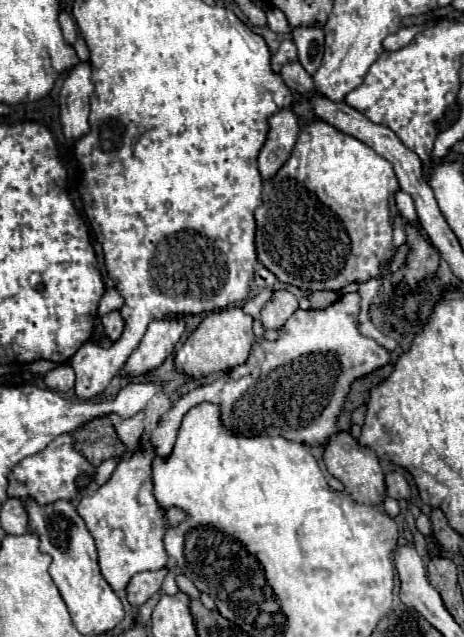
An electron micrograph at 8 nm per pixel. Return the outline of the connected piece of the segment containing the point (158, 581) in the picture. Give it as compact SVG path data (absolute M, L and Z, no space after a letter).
M162 568L162 570L156 570L156 572L140 572L140 574L132 576L130 584L126 586L128 602L132 606L142 606L150 596L154 596L160 590L166 572L168 570Z

